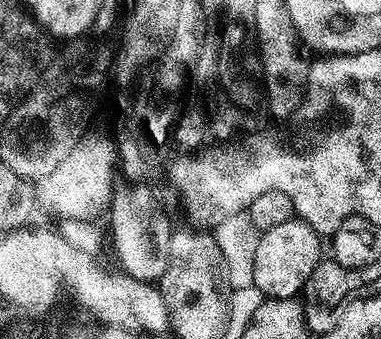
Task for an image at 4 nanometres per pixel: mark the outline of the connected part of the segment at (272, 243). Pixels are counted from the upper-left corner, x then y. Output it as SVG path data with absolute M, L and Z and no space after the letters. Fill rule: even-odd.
M294 219L279 223L279 227L264 230L257 238L253 259L252 288L258 289L262 298L296 298L305 288L305 281L313 274L313 269L322 260L322 238L307 222Z

